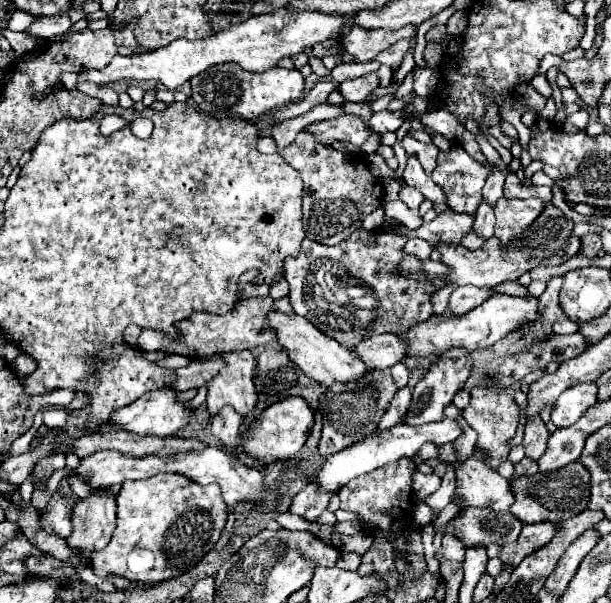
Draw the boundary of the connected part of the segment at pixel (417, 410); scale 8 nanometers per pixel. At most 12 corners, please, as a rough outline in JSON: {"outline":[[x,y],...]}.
{"outline":[[459,349],[435,361],[415,385],[407,425],[435,423],[473,365]]}

